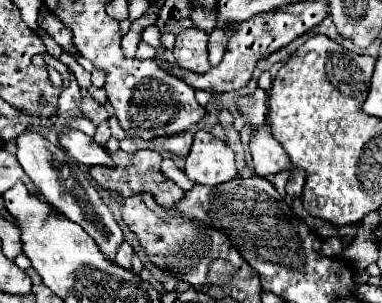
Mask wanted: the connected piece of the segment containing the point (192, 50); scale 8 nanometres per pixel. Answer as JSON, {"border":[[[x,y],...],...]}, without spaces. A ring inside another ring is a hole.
{"border":[[[189,28],[179,32],[173,50],[175,62],[191,72],[207,72],[211,68],[207,44],[209,44],[209,36],[199,28]]]}

